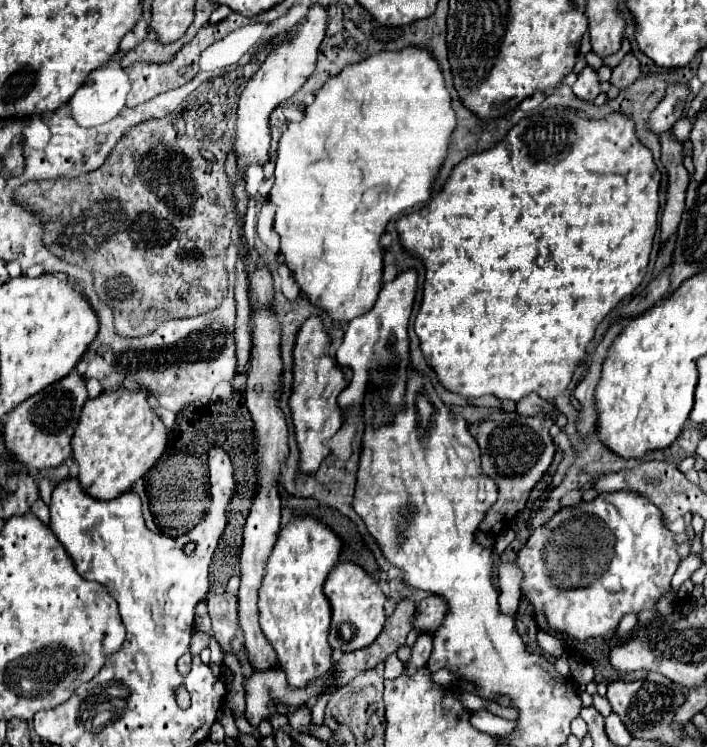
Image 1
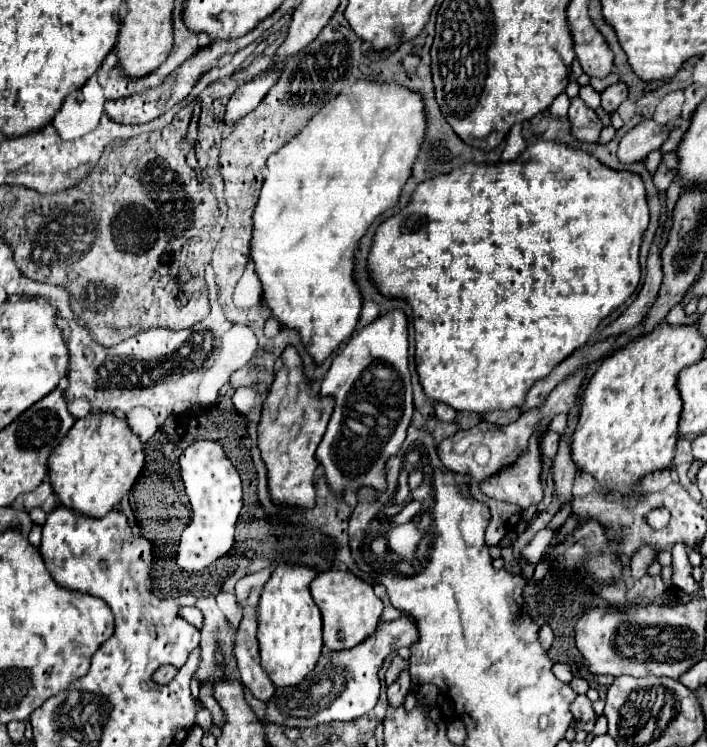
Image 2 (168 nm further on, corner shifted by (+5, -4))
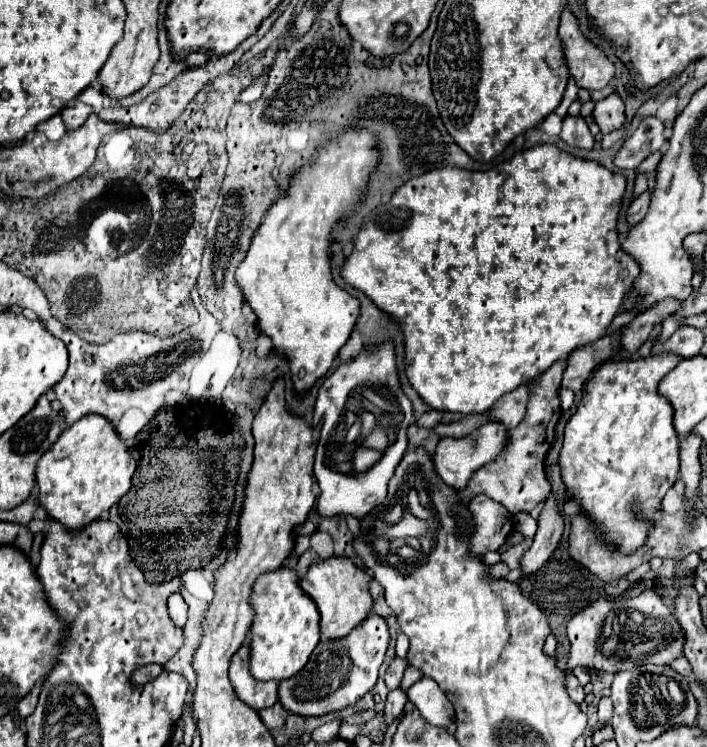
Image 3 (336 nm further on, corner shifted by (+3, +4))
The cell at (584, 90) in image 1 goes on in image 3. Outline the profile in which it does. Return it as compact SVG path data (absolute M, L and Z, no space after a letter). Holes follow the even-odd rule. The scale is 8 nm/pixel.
M568 115L564 119L560 139L564 143L568 143L570 147L580 147L580 149L592 149L592 145L594 145L594 137L592 137L586 121L580 115L578 117Z

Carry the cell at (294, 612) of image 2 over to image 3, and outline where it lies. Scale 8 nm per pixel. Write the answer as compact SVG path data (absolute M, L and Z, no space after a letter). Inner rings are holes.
M276 569L270 573L262 573L252 587L250 593L250 607L254 609L254 619L250 625L250 673L256 681L284 681L296 675L306 663L314 647L320 639L320 625L318 613L310 597L298 587L298 577L292 569Z

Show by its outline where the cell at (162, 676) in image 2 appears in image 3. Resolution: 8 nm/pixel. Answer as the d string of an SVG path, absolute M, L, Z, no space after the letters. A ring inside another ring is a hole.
M144 665L144 667L138 667L138 669L134 671L134 675L130 677L130 683L132 683L134 687L140 687L140 685L156 679L156 677L162 673L162 669L164 669L162 665Z

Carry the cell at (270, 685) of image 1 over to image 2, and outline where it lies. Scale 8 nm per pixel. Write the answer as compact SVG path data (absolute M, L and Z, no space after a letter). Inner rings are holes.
M408 615L396 621L382 623L378 631L364 643L348 651L324 651L316 669L296 687L278 687L274 697L266 703L264 719L280 727L314 727L330 721L352 721L366 715L378 701L380 683L378 671L382 661L400 647L412 647L418 641L418 625Z

